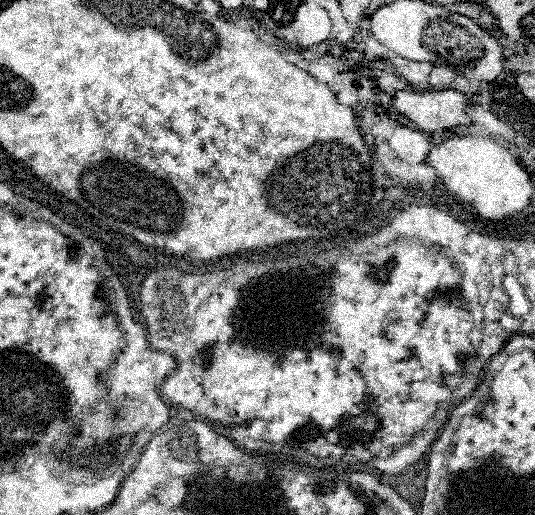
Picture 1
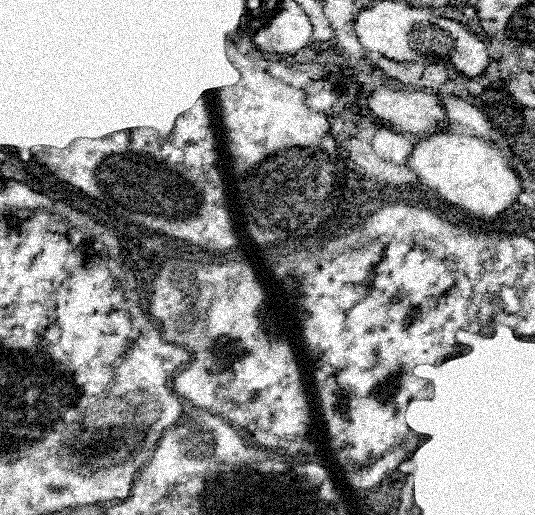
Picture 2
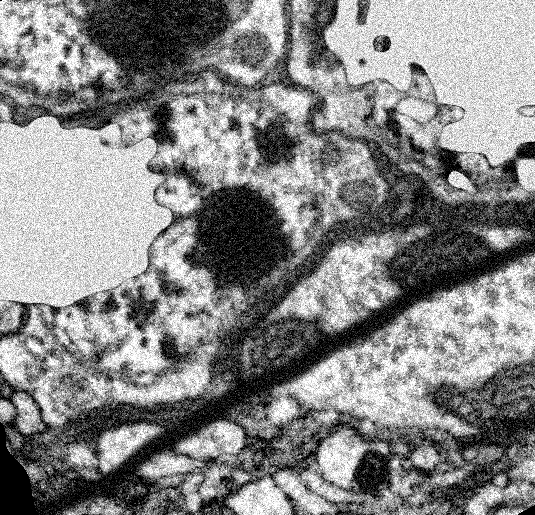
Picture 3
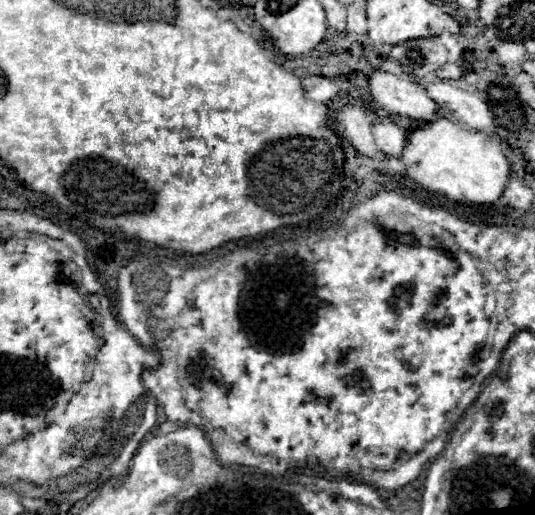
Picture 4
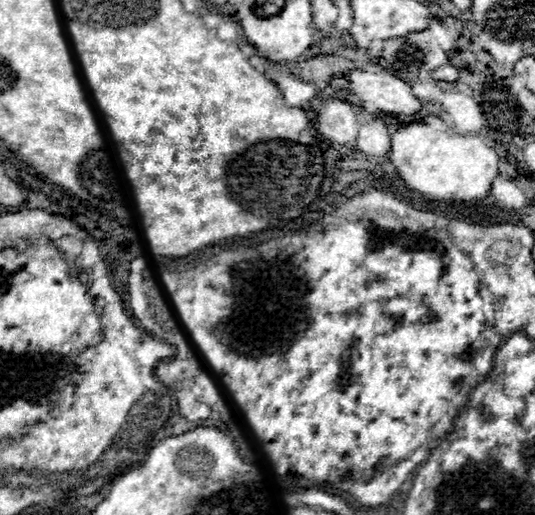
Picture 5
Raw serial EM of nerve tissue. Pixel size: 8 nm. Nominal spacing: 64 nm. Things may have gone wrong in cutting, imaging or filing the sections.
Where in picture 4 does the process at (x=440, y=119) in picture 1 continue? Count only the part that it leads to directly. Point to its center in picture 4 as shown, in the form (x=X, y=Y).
(x=401, y=97)

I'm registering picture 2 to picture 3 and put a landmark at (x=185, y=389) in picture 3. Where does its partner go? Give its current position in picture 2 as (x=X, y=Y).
(x=389, y=210)

